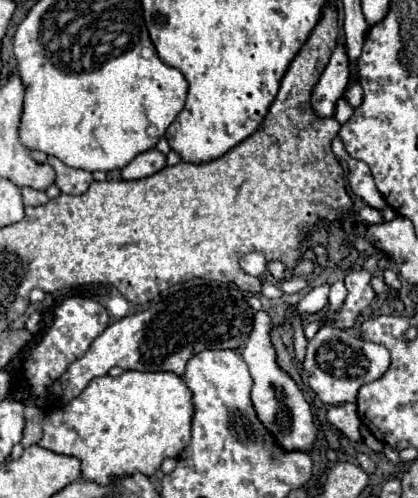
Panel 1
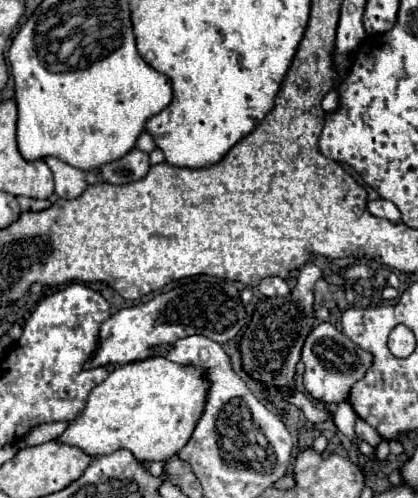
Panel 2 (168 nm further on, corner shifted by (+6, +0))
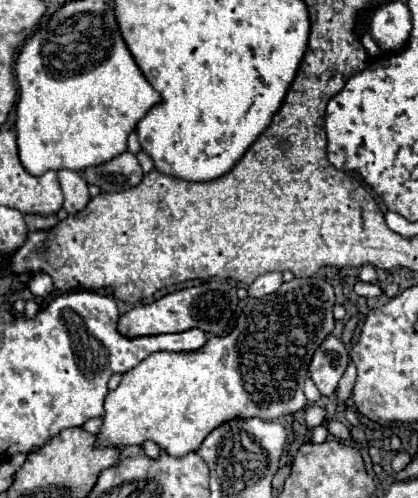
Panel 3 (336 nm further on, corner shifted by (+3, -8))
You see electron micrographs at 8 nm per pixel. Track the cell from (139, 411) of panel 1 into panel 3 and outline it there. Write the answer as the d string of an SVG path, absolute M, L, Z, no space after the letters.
M294 278L292 282L284 282L282 288L270 296L248 298L234 330L224 338L210 338L202 350L182 354L150 354L138 366L122 374L122 382L118 384L118 388L108 392L104 400L102 428L96 434L94 446L126 448L132 444L142 446L146 440L152 440L170 456L182 458L188 452L198 450L202 440L226 420L254 416L276 420L304 410L308 400L302 392L302 386L312 354L334 328L332 308L334 290L324 278Z

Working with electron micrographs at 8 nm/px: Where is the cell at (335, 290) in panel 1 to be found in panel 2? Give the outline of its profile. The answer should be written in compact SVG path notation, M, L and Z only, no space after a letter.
M327 322L317 324L313 328L313 332L307 336L301 358L305 362L303 384L305 384L307 392L315 400L321 400L325 404L337 404L341 400L347 400L349 388L357 380L361 380L361 376L367 372L367 368L373 360L373 356L369 356L369 352L357 348L357 344L353 344L343 332L339 332L333 324L327 324Z

